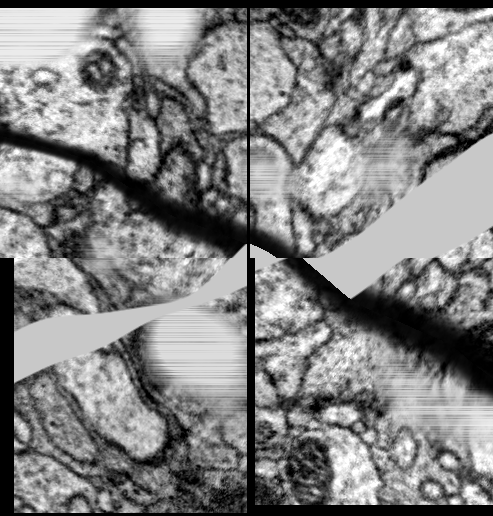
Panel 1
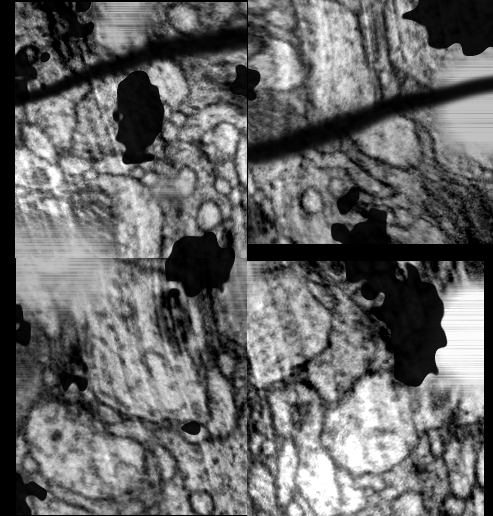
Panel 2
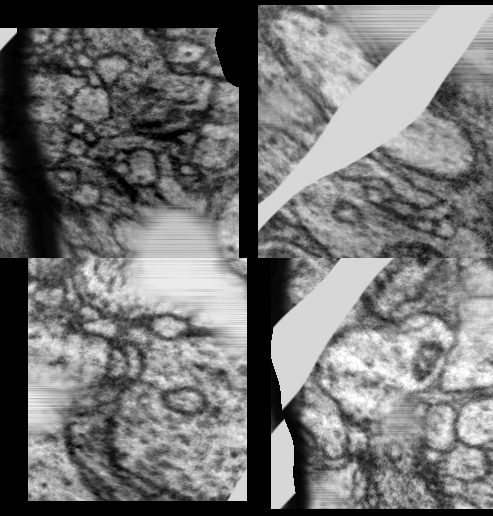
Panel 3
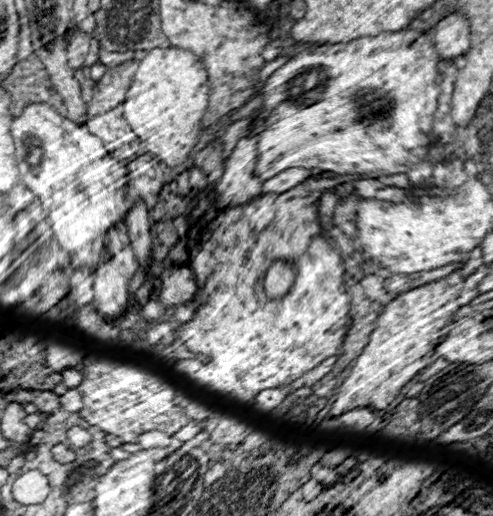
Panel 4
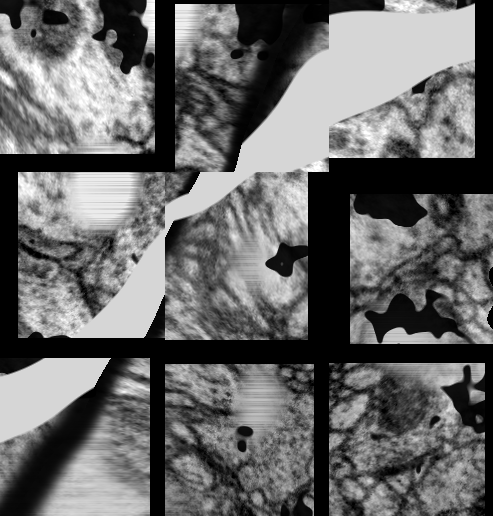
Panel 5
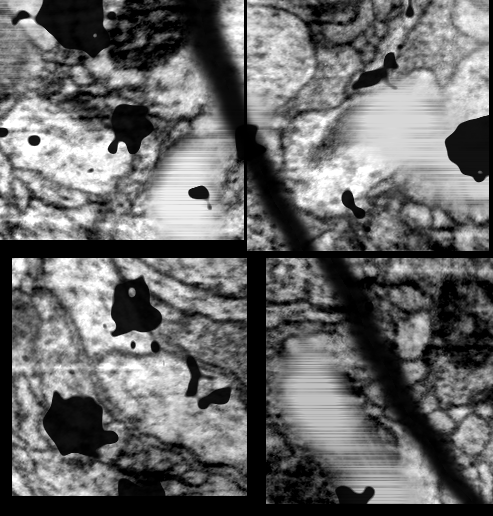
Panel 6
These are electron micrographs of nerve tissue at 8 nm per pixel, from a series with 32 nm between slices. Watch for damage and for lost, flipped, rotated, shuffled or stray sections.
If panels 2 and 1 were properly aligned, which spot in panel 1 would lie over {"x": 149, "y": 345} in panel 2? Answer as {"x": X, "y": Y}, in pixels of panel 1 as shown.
{"x": 73, "y": 98}

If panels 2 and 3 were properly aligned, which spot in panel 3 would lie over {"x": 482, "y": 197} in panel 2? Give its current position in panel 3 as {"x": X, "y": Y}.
{"x": 1, "y": 195}

